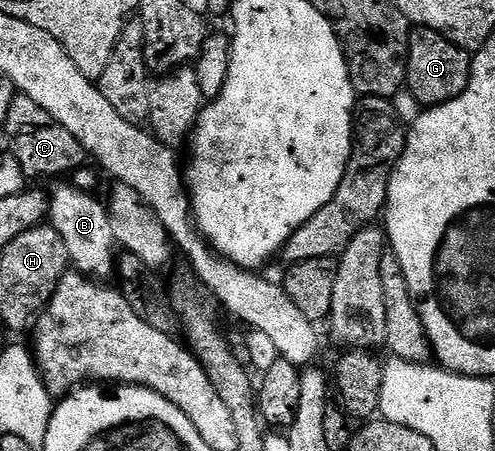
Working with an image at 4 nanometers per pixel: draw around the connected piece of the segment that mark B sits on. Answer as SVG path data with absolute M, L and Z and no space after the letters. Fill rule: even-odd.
M58 183L49 194L48 223L64 239L71 266L91 279L110 279L116 273L116 242L112 233L110 210L94 198L93 192L77 189L73 183ZM110 277L110 278L106 278Z

